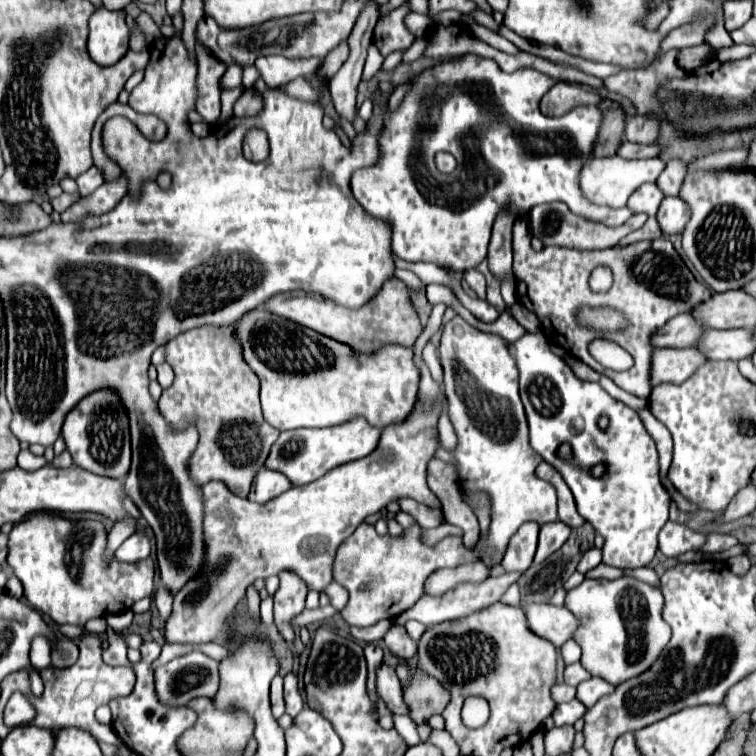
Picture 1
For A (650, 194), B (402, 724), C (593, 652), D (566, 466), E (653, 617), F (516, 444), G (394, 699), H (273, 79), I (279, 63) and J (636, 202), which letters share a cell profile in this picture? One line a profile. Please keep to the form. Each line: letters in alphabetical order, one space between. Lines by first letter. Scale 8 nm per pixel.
A J
B
C E
D
F
G
H I

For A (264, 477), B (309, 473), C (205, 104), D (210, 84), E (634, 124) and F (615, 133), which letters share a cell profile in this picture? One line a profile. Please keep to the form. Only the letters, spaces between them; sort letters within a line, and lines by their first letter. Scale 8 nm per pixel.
A
B
C D
E
F

